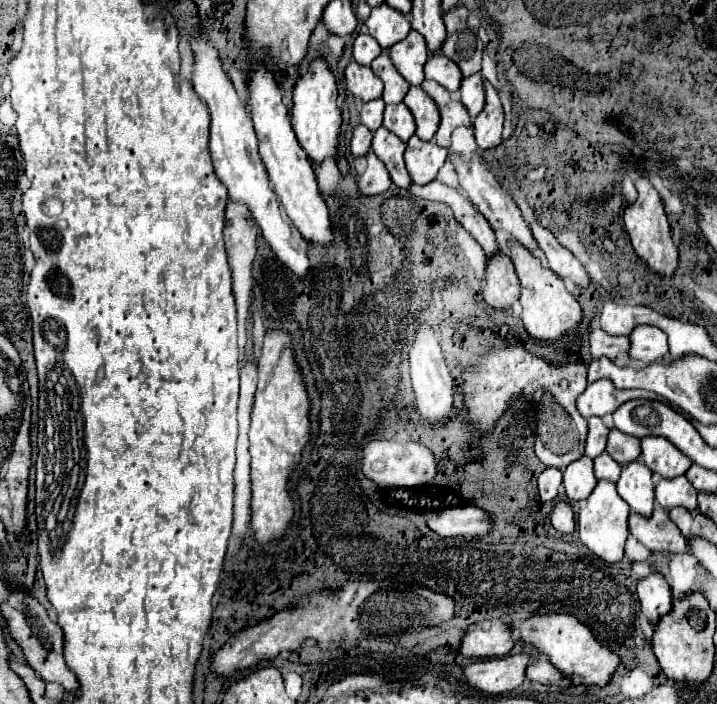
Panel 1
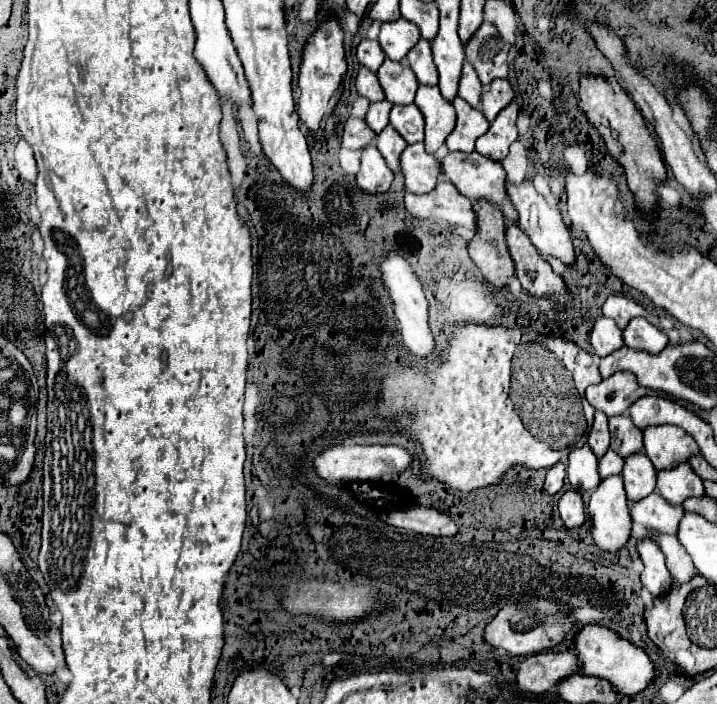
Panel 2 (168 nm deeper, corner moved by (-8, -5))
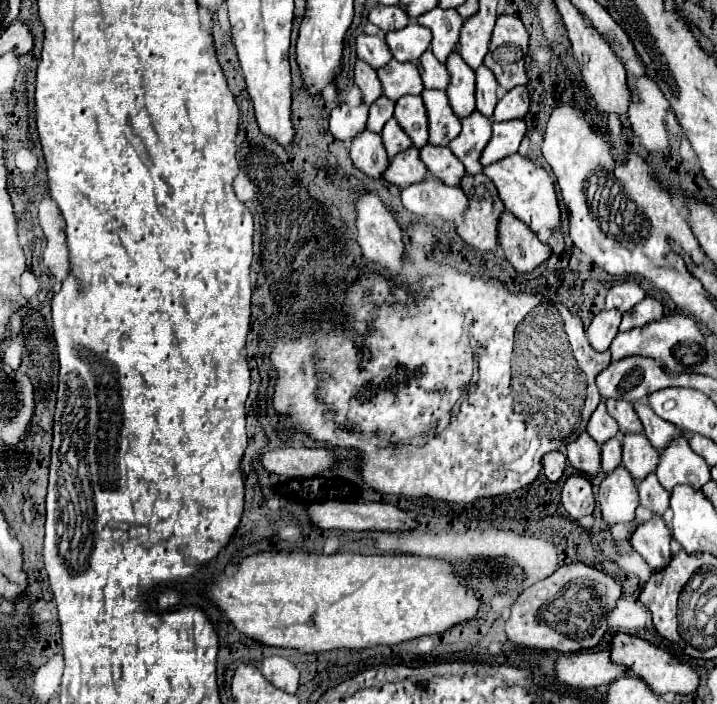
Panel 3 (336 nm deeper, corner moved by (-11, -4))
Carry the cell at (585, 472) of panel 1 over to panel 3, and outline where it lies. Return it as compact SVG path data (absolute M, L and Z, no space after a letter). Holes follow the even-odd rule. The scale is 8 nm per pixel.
M580 432L580 436L568 444L566 456L578 474L594 478L600 472L600 448L588 432Z

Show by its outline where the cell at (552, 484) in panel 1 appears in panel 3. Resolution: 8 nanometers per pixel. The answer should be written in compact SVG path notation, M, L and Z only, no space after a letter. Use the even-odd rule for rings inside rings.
M552 452L544 456L544 476L550 482L558 482L566 468L566 456L562 452Z

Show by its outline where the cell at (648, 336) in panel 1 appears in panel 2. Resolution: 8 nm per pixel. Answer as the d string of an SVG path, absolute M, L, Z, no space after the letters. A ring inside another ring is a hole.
M645 317L631 319L629 325L623 329L623 339L629 347L645 349L649 353L659 353L669 343L665 333L651 325Z

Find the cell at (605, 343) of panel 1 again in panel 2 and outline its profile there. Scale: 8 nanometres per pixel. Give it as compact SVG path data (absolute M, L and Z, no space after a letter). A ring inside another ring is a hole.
M599 317L595 321L589 341L591 341L593 353L599 357L605 357L605 355L617 351L619 347L623 347L621 329L613 323L613 319L607 319L607 317Z

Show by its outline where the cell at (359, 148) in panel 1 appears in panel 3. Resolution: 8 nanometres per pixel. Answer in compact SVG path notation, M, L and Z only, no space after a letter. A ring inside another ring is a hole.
M340 104L330 114L330 132L336 140L346 142L366 130L366 120L368 120L368 106L362 104L352 108L348 104Z

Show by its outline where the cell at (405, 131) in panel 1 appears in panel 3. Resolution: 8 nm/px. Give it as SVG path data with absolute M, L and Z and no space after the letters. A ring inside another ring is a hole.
M404 96L396 102L394 118L402 130L410 136L414 146L422 148L428 144L428 118L422 96Z

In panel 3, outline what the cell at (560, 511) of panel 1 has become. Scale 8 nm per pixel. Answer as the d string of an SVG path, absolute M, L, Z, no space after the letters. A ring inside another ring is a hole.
M580 474L570 476L562 486L562 506L574 520L590 516L594 512L594 494L590 480Z

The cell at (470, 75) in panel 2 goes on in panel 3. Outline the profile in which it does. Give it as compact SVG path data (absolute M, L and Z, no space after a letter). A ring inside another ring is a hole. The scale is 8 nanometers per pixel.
M480 66L480 70L476 70L476 108L488 118L492 116L492 110L498 102L496 88L498 82L494 74L486 66Z

